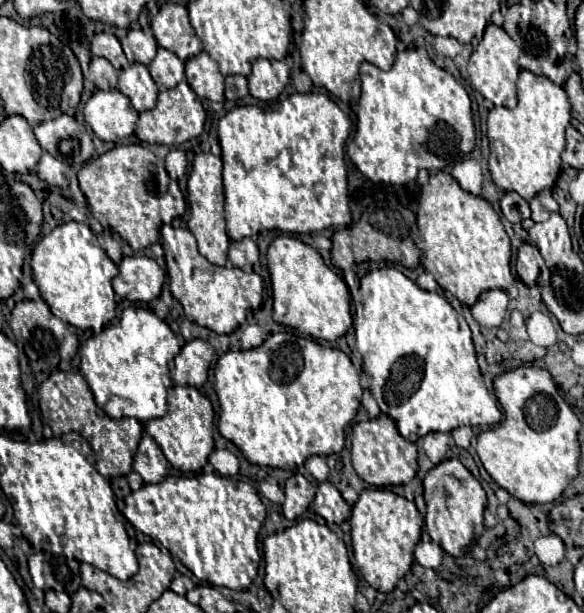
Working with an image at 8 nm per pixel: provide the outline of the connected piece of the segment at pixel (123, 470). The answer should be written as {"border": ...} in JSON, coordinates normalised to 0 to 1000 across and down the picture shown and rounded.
{"border":[[[110,605],[89,608],[68,628],[65,644],[72,684],[89,697],[92,713],[103,713],[116,703],[130,703],[144,716],[151,716],[154,729],[168,746],[164,767],[185,781],[209,778],[226,768],[226,739],[243,713],[243,693],[236,684],[188,684],[175,667],[168,667],[154,631],[137,608],[110,608]]]}

